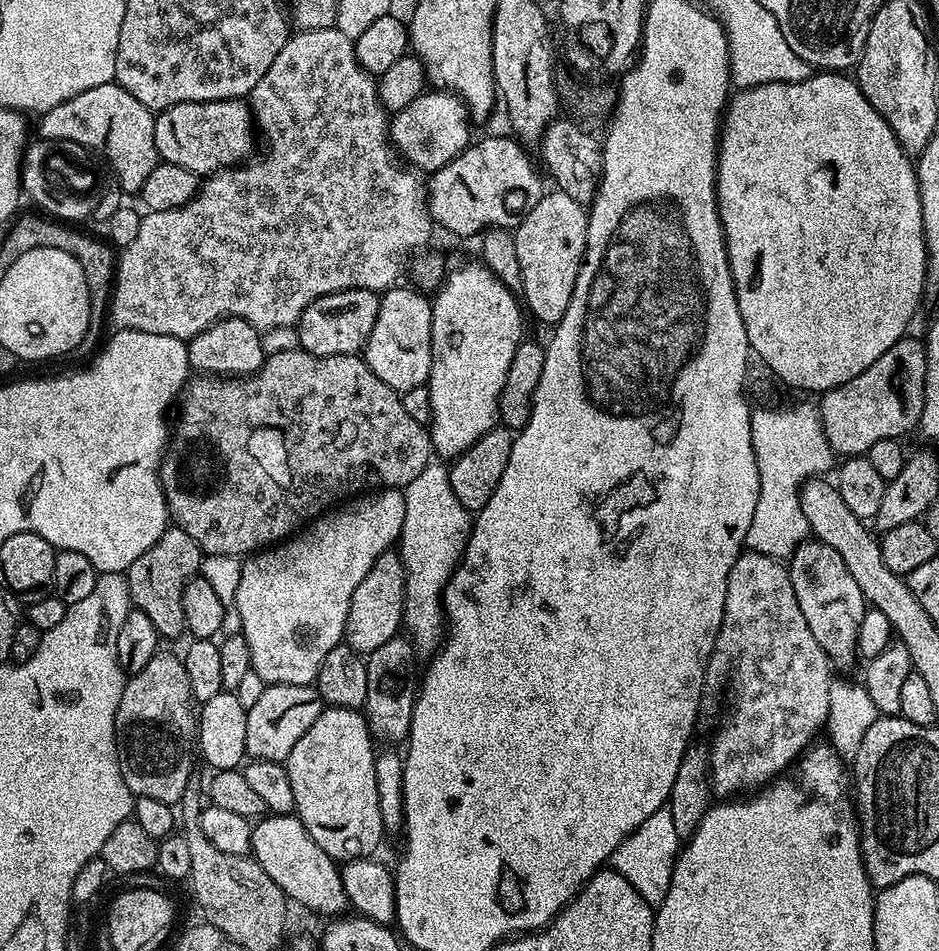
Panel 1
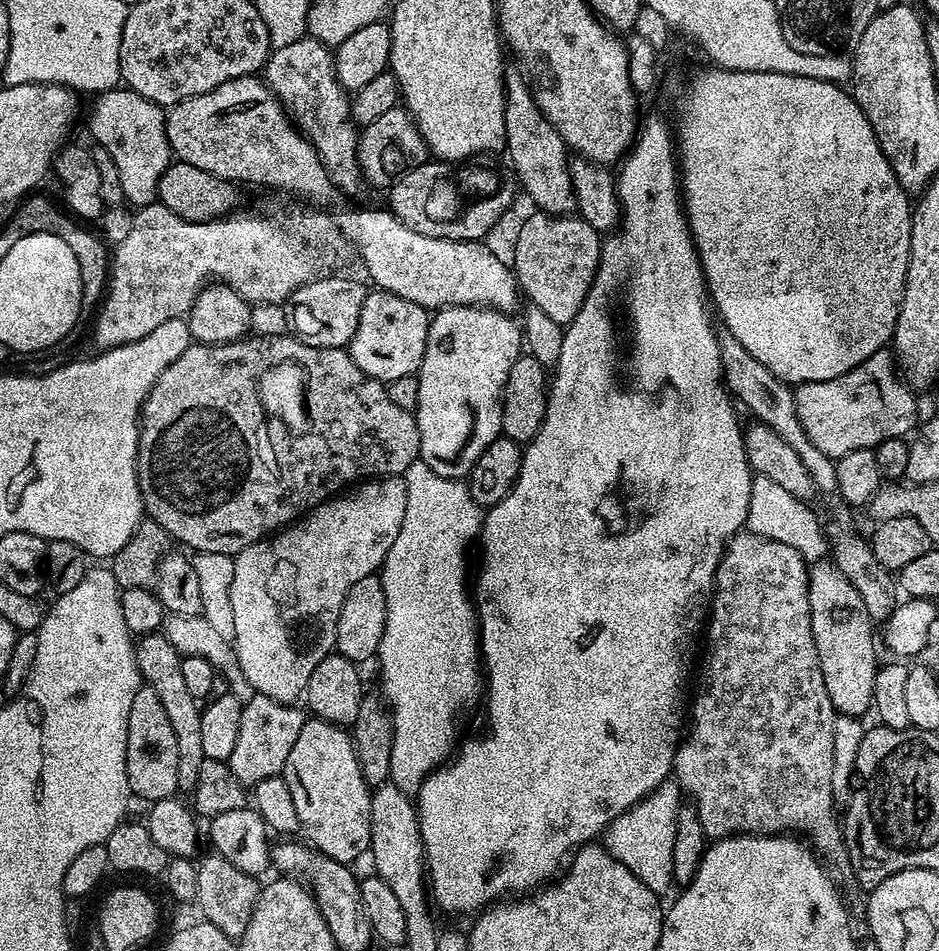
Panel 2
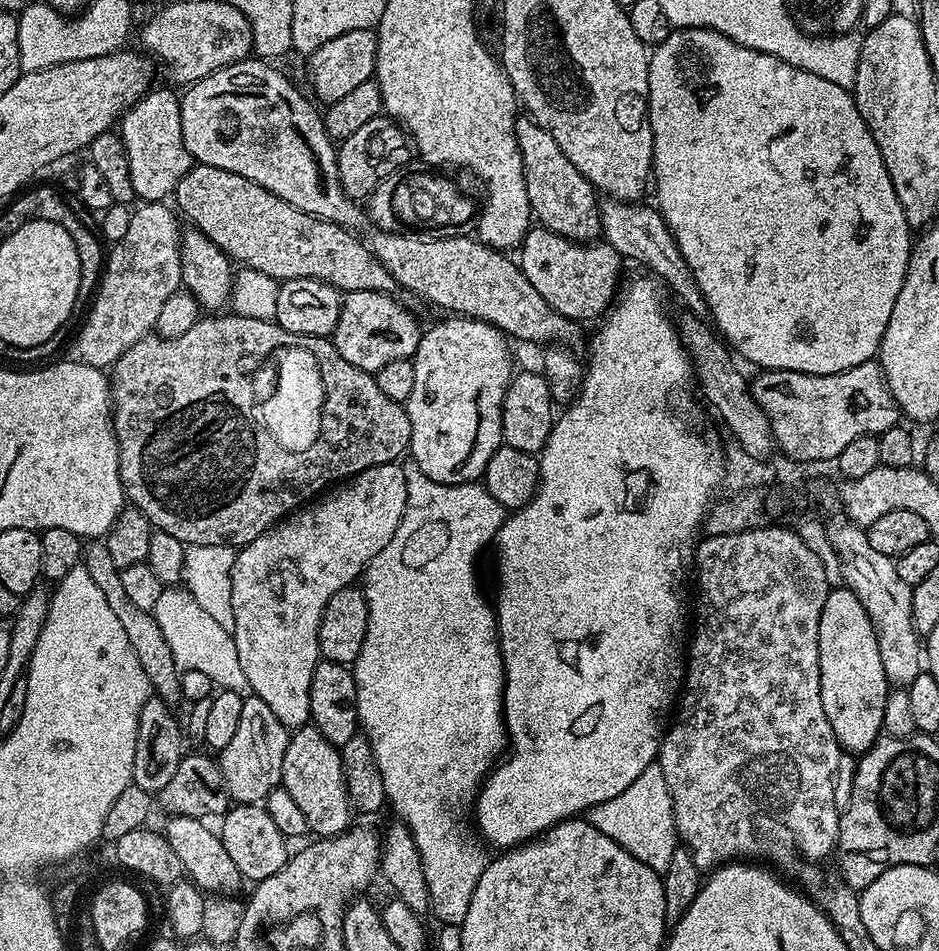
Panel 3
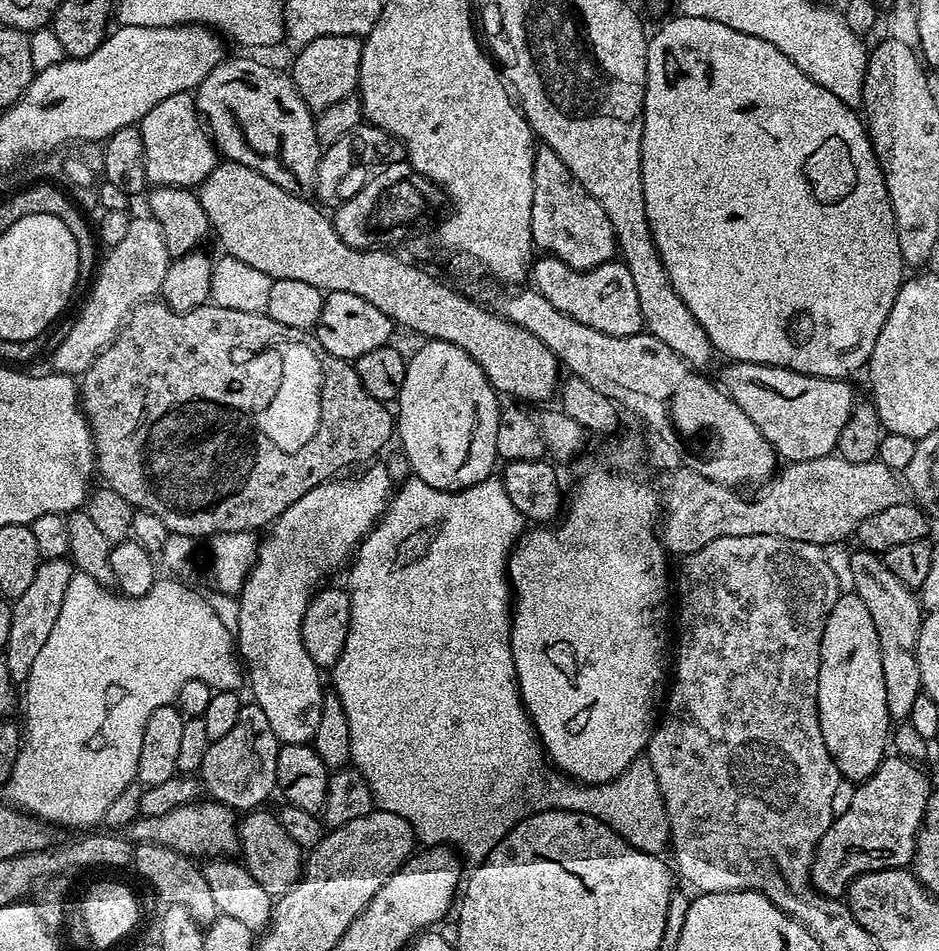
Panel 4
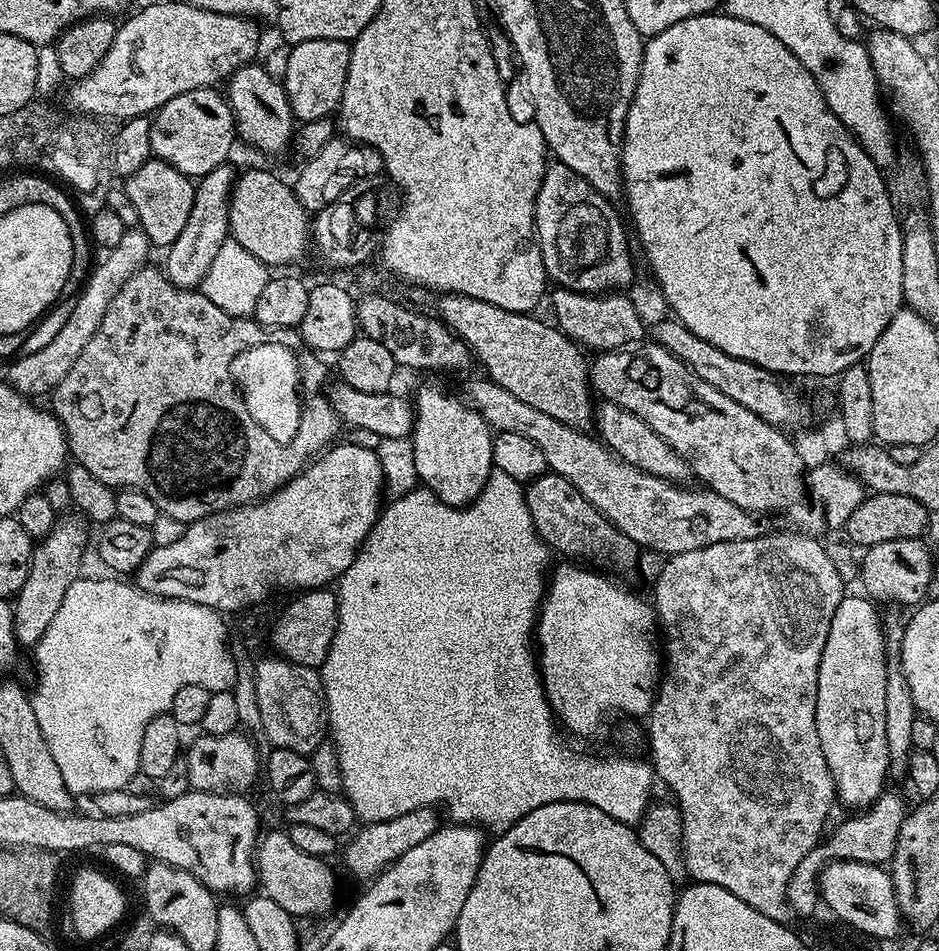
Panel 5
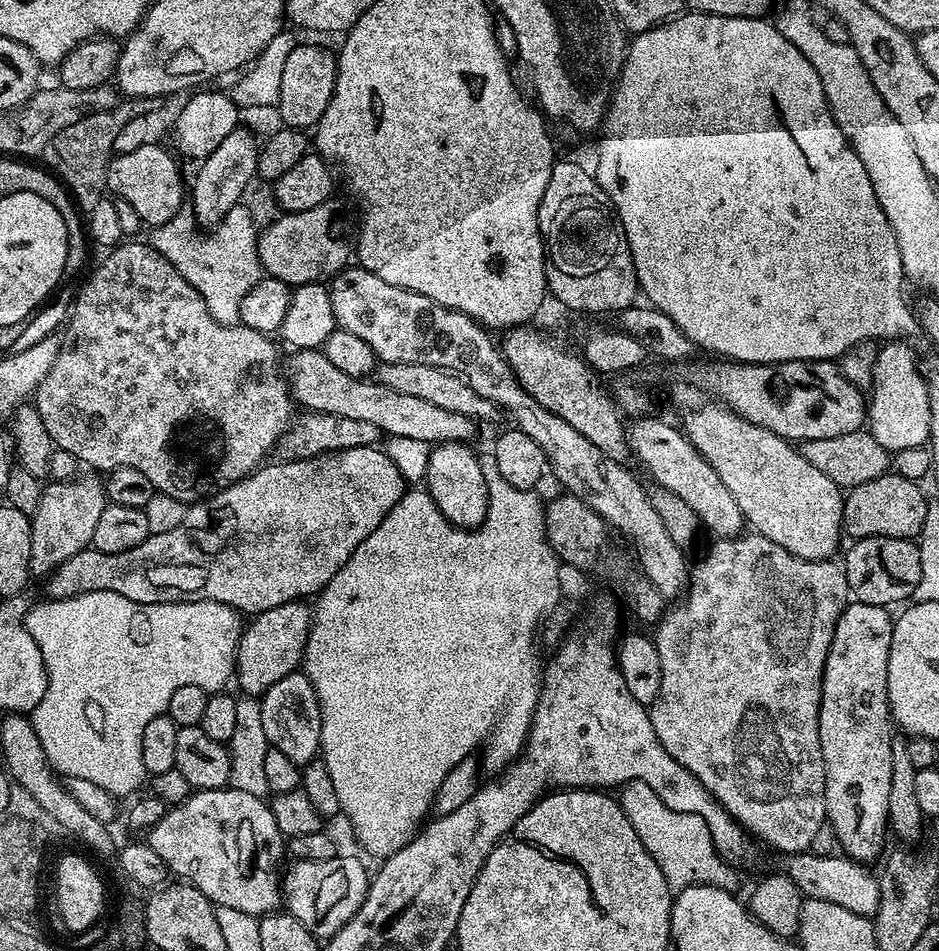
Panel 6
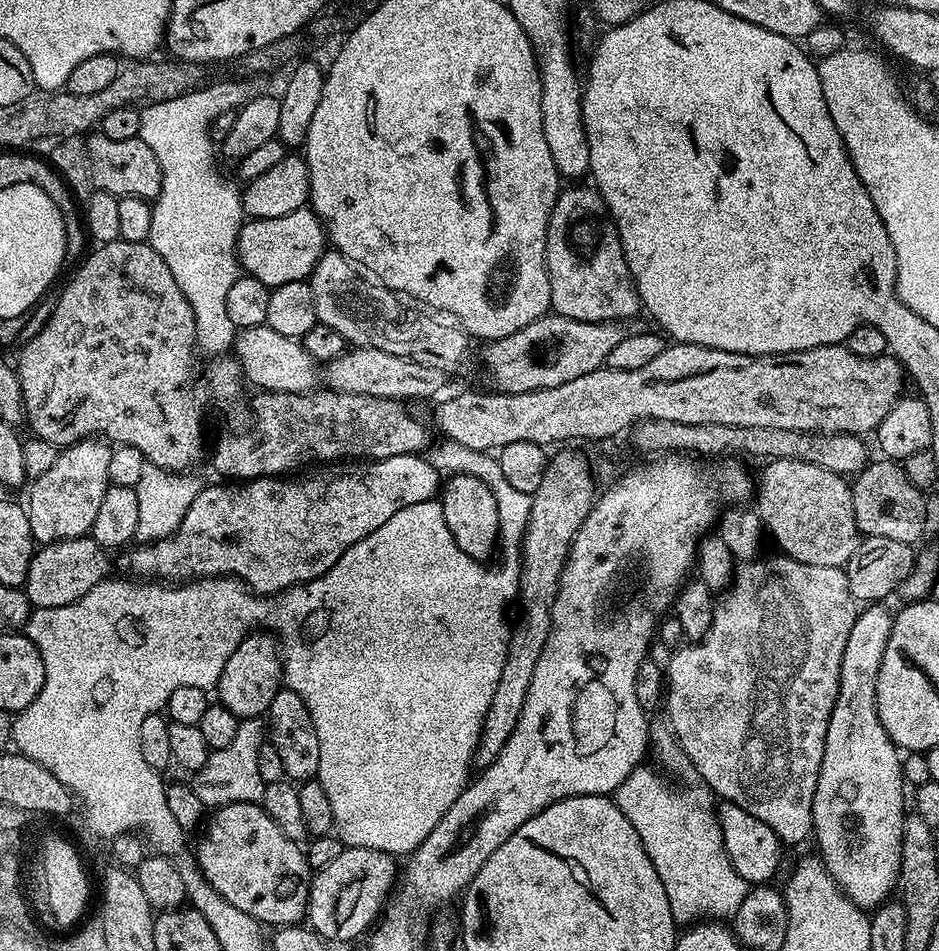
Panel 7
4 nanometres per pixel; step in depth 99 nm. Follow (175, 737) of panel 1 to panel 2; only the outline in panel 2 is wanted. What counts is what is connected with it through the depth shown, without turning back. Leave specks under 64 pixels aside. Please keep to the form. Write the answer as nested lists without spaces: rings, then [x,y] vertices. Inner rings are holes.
[[[141,686],[130,705],[126,730],[126,774],[128,791],[145,802],[166,800],[178,792],[178,745],[166,711],[152,688]]]

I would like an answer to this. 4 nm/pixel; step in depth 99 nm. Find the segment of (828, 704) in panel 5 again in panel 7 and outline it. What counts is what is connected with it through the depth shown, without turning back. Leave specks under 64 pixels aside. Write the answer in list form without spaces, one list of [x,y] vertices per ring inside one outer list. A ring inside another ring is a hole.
[[[868,606],[859,613],[854,622],[854,630],[850,630],[850,638],[846,640],[846,654],[842,654],[842,670],[838,682],[838,698],[834,702],[834,710],[830,714],[830,726],[826,730],[824,749],[822,750],[822,770],[818,770],[818,786],[814,790],[814,802],[812,803],[812,836],[818,847],[818,855],[824,860],[825,868],[833,878],[833,882],[839,885],[840,891],[863,910],[875,910],[885,903],[893,895],[898,884],[900,863],[902,862],[902,826],[906,815],[906,785],[902,766],[902,756],[895,742],[886,734],[882,722],[878,718],[876,709],[876,683],[878,682],[878,670],[882,662],[882,654],[886,654],[886,642],[890,638],[890,630],[894,619],[893,613],[887,612],[884,606]]]

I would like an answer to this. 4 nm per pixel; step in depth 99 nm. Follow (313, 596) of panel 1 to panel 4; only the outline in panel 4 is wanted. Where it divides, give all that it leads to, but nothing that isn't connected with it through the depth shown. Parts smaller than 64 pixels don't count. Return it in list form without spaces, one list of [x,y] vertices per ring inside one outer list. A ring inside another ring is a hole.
[[[375,464],[368,466],[373,468],[365,467],[365,472],[353,480],[333,478],[314,486],[314,490],[302,494],[298,502],[286,506],[286,510],[267,529],[268,537],[259,541],[256,559],[244,579],[244,587],[238,593],[240,609],[234,640],[246,669],[246,684],[252,687],[251,699],[260,707],[262,714],[266,714],[270,730],[274,730],[281,744],[309,743],[318,730],[326,689],[320,685],[321,669],[316,667],[314,658],[306,654],[306,646],[302,642],[302,618],[306,614],[306,606],[324,582],[320,580],[338,571],[344,563],[344,567],[349,563],[360,541],[376,527],[388,509],[394,495],[392,476],[382,465]]]

